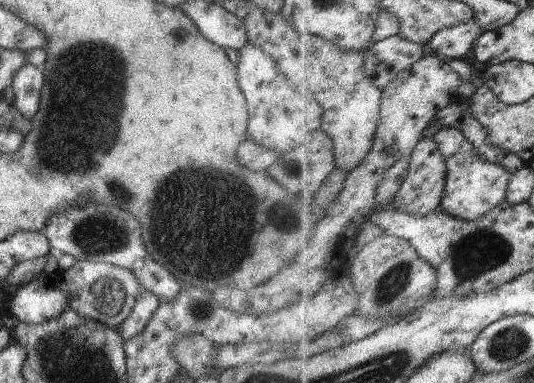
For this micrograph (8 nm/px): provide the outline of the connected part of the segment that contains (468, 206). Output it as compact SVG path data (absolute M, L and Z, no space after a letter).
M440 128L433 138L437 140L442 155L445 155L448 167L445 194L440 210L451 217L457 217L465 222L473 222L484 217L489 211L507 200L509 183L512 173L500 164L484 159L462 131L456 128Z

